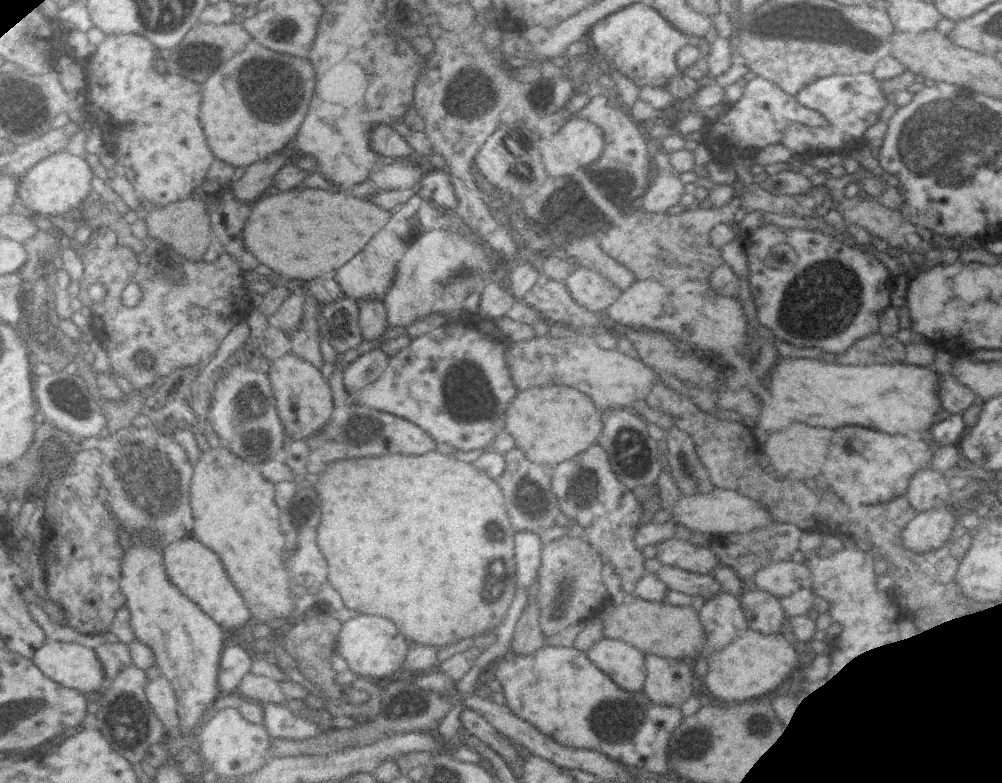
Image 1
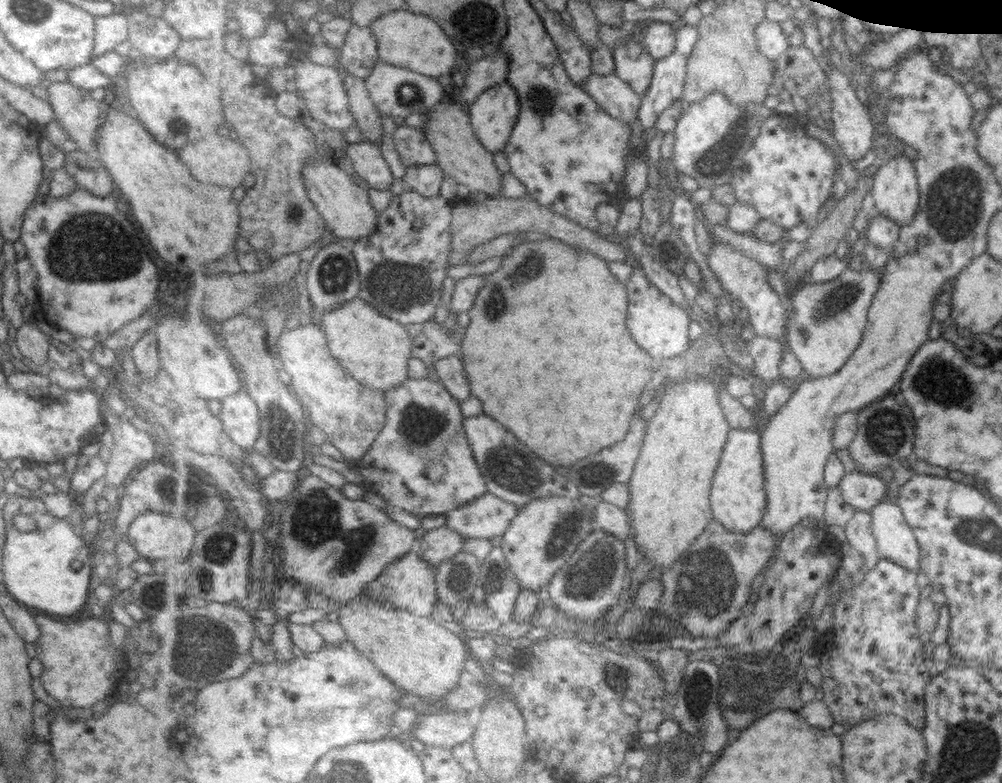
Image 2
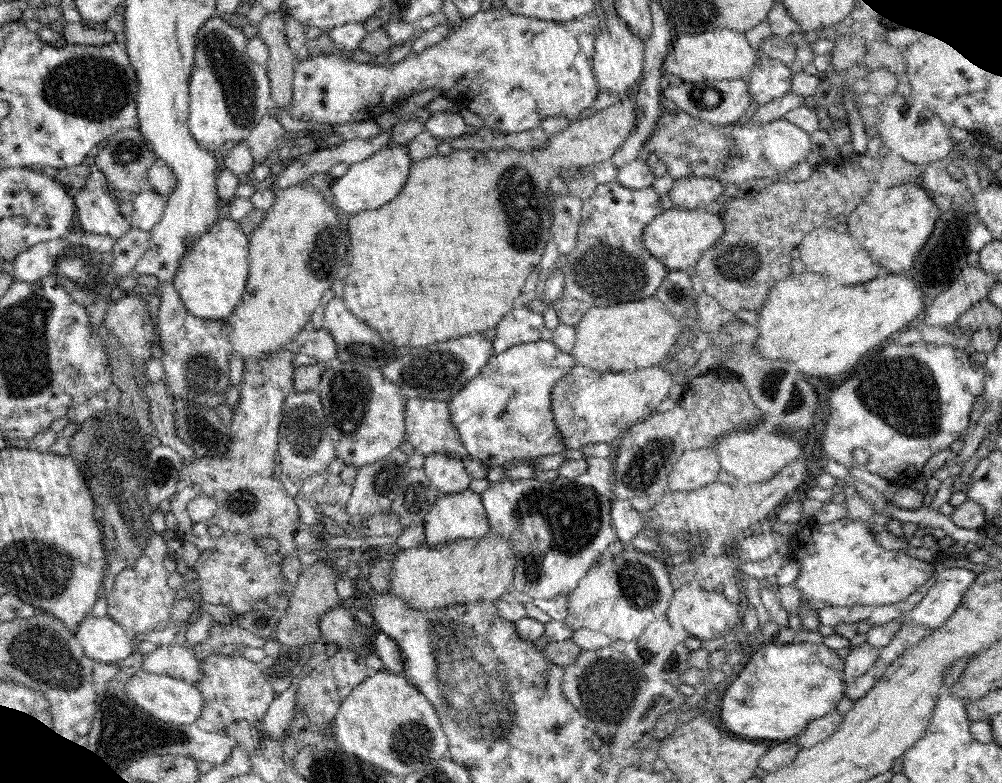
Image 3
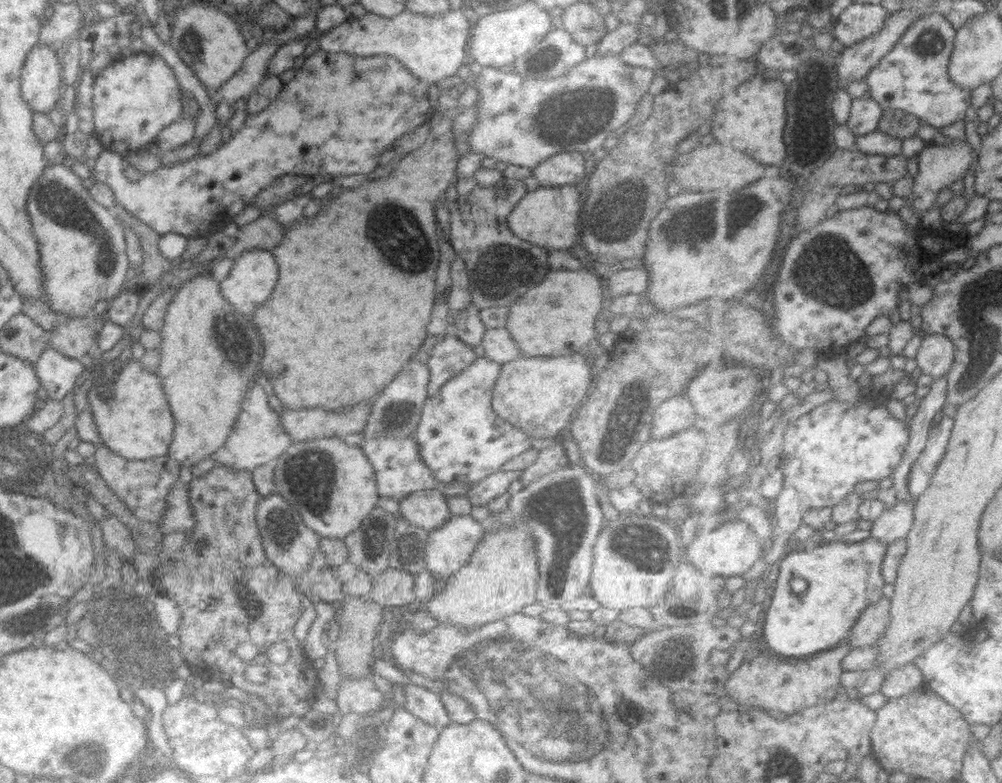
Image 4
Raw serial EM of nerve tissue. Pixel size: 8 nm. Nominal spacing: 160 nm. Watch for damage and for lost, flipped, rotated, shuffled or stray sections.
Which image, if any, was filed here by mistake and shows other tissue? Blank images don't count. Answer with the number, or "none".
none

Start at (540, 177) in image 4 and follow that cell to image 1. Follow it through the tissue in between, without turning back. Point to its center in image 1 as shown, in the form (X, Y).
(674, 553)

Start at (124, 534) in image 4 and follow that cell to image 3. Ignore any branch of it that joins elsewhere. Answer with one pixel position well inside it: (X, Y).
(160, 408)

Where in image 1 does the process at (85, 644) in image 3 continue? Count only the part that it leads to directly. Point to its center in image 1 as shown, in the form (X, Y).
(0, 256)

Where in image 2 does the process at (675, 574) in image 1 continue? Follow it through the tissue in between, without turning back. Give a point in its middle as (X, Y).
(368, 119)

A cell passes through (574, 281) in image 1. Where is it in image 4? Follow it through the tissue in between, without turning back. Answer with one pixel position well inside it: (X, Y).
(673, 416)

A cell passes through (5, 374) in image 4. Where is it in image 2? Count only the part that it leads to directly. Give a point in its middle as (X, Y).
(865, 492)

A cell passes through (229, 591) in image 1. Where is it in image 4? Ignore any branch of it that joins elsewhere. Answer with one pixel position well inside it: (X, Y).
(133, 420)

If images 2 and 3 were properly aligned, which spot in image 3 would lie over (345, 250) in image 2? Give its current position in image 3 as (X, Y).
(680, 271)

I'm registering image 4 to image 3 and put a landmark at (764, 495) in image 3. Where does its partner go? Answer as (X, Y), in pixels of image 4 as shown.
(737, 418)

